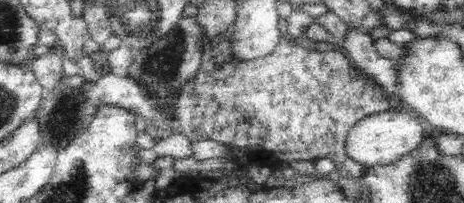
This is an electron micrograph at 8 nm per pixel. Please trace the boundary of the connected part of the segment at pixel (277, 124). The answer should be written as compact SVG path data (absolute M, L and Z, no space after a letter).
M223 33L210 38L205 38L203 43L203 55L201 56L201 63L198 70L193 74L191 79L184 81L178 87L176 94L166 96L166 98L155 96L155 94L151 92L151 88L146 87L140 79L130 77L130 75L121 78L120 76L115 76L112 72L110 74L103 75L102 78L96 82L90 83L86 81L80 87L83 88L83 92L86 94L87 105L90 111L95 111L104 105L111 105L124 109L124 111L129 112L130 114L136 113L136 116L144 118L149 124L150 131L158 133L160 138L166 139L174 134L182 134L188 136L192 143L197 141L213 140L220 144L224 144L224 146L227 146L230 153L238 156L240 155L241 150L244 150L244 152L276 152L276 154L278 154L278 158L286 158L286 162L311 162L315 164L318 160L328 158L330 161L334 162L340 177L355 180L362 179L367 172L367 168L360 162L355 162L352 158L349 158L345 146L347 139L349 138L349 133L352 131L354 126L357 126L364 118L390 109L390 102L388 102L386 94L380 89L380 85L368 74L364 74L355 66L352 66L352 62L348 60L342 52L338 52L338 50L335 49L325 52L317 52L316 50L307 50L301 45L298 45L298 41L294 41L293 39L283 39L275 46L275 49L266 56L255 59L240 60L236 58L234 53L232 53L231 44L232 41L230 38L226 38Z

